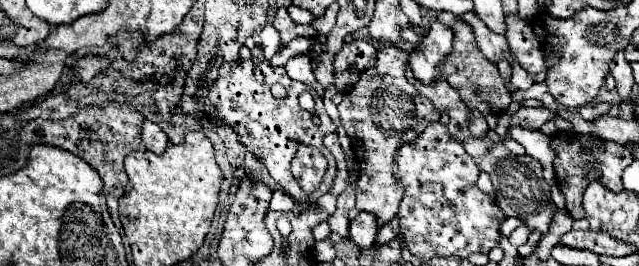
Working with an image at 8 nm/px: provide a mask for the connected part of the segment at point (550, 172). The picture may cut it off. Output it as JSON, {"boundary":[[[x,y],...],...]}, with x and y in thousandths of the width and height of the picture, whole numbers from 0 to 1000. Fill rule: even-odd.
{"boundary":[[[800,481],[797,504],[806,534],[812,534],[828,586],[834,586],[837,602],[844,602],[850,617],[850,662],[853,677],[869,699],[872,669],[869,669],[869,632],[865,632],[865,602],[869,602],[869,564],[862,564],[862,511],[844,496],[844,489],[822,489],[822,481]]]}

